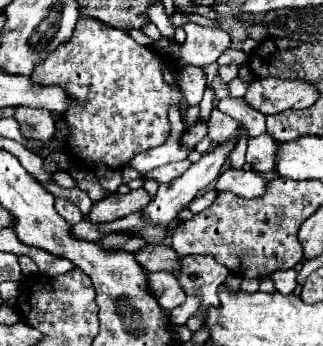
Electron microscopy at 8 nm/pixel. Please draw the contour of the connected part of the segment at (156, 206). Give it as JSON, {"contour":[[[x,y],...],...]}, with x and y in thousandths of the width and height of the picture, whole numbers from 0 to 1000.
{"contour":[[[749,370],[737,376],[731,405],[718,405],[718,416],[675,416],[663,434],[625,445],[625,457],[619,457],[613,468],[601,468],[601,474],[594,474],[594,480],[588,480],[588,486],[582,486],[551,520],[533,520],[533,526],[520,526],[520,532],[502,532],[502,538],[489,543],[483,572],[446,601],[446,630],[464,636],[464,642],[477,642],[477,647],[508,647],[508,653],[520,653],[533,636],[545,636],[557,601],[582,595],[582,584],[601,578],[601,572],[619,561],[619,549],[632,549],[663,514],[681,509],[687,480],[693,480],[693,468],[706,462],[712,439],[731,428],[743,393],[749,393]]]}

